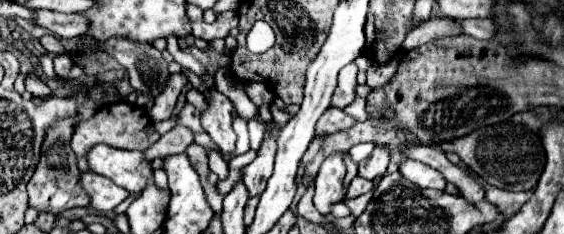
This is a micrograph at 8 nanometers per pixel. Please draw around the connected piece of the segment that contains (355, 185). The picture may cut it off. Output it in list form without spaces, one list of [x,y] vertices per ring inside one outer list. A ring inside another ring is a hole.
[[[357,175],[357,177],[351,181],[349,189],[347,189],[347,197],[349,197],[349,199],[353,199],[353,197],[359,197],[359,195],[363,195],[363,193],[371,191],[371,189],[373,189],[373,183]]]

